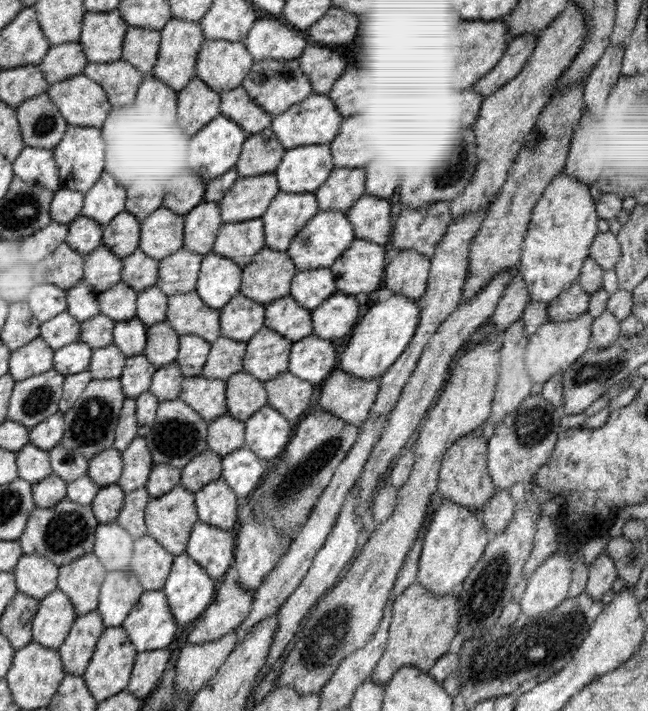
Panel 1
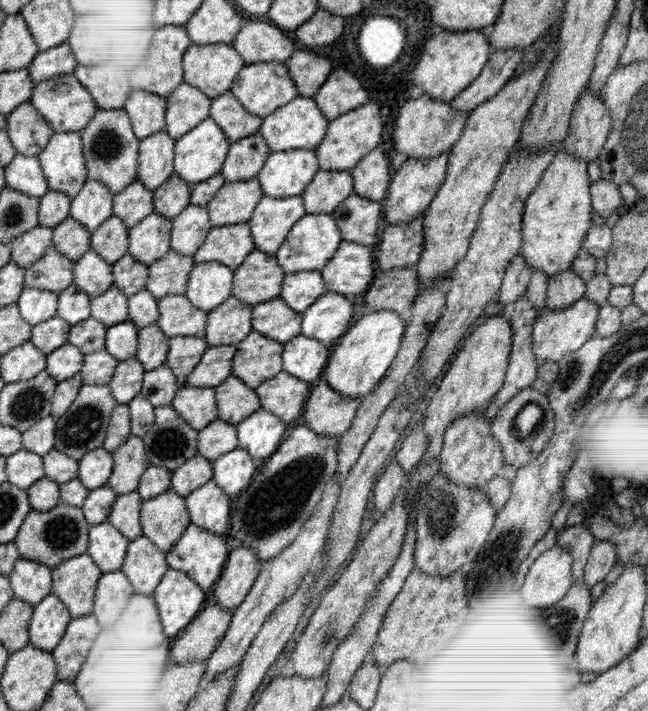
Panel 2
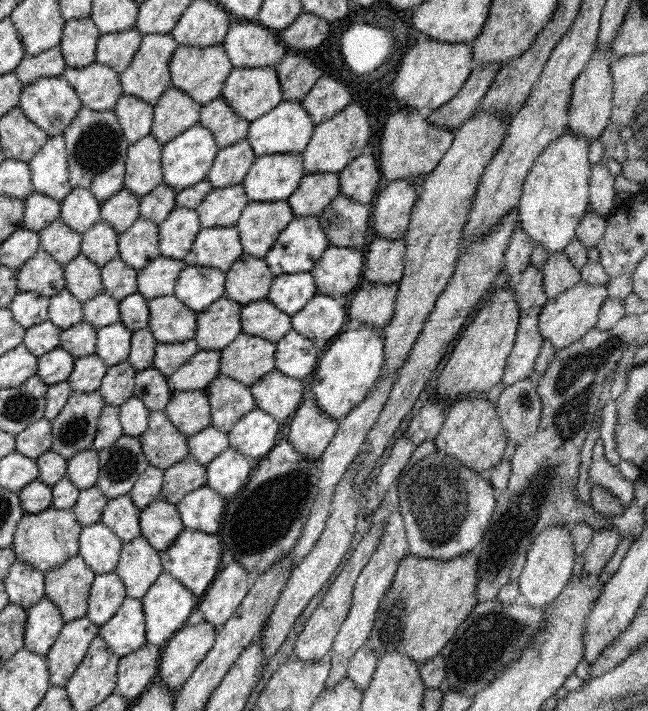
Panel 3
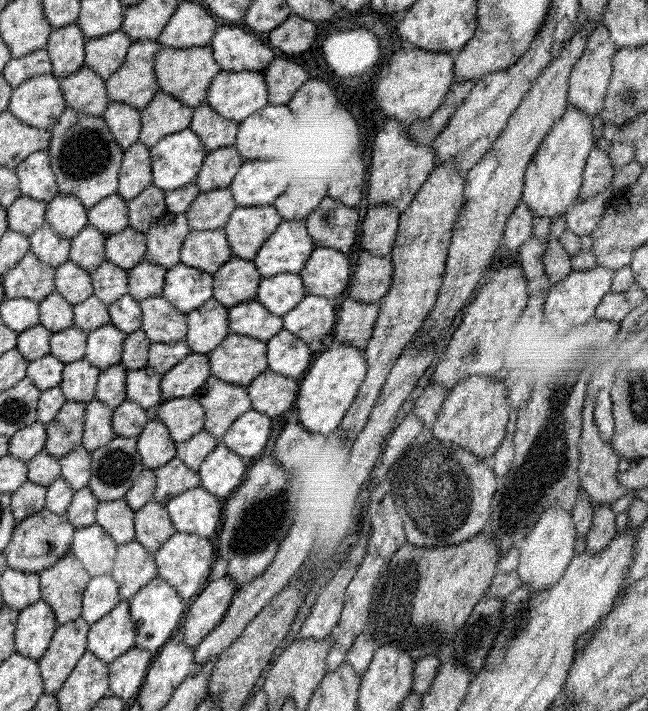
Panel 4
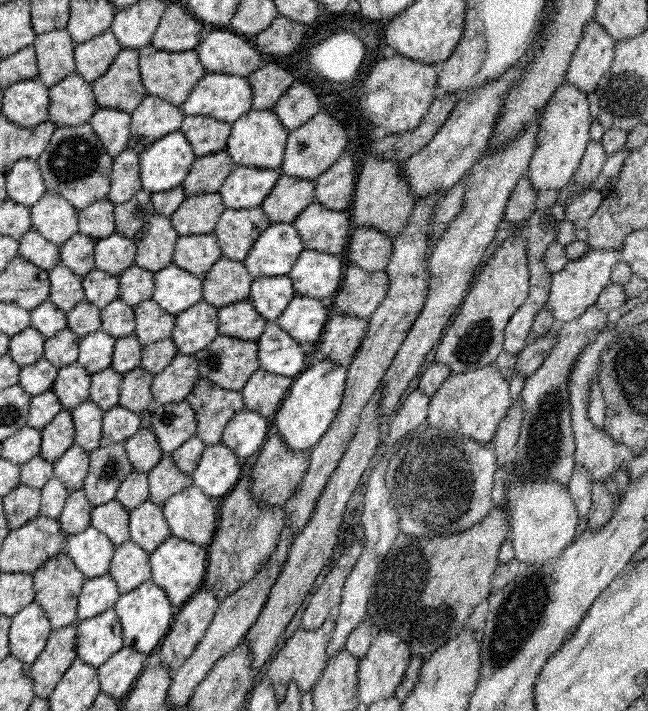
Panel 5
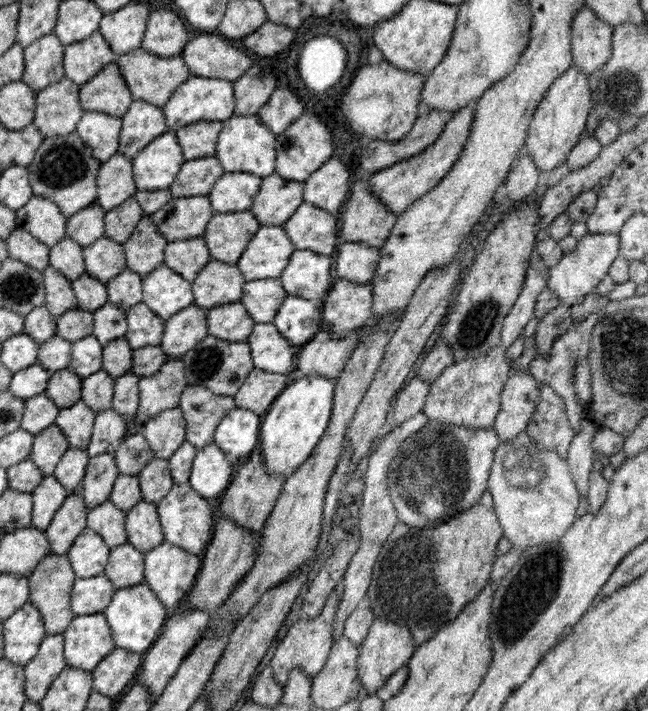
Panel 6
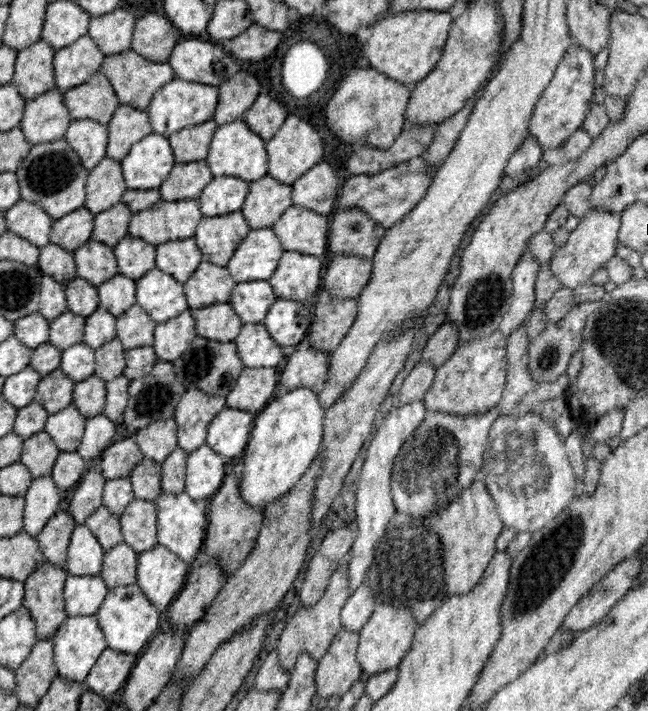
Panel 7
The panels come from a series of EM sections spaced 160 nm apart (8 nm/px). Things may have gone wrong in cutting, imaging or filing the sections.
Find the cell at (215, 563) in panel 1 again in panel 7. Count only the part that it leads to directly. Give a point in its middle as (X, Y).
(161, 574)

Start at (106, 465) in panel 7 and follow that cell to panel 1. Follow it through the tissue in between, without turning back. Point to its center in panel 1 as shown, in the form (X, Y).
(179, 434)

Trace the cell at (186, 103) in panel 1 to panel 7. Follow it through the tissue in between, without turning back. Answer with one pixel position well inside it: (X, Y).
(128, 125)

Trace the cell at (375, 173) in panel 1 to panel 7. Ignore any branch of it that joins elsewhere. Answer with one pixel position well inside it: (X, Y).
(316, 191)

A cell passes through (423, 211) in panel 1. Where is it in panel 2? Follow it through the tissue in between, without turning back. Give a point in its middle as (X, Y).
(401, 247)

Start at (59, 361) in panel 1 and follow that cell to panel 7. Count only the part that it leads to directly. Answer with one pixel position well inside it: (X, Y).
(19, 390)

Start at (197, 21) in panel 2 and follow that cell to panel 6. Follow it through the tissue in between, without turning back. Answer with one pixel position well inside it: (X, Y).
(166, 34)

